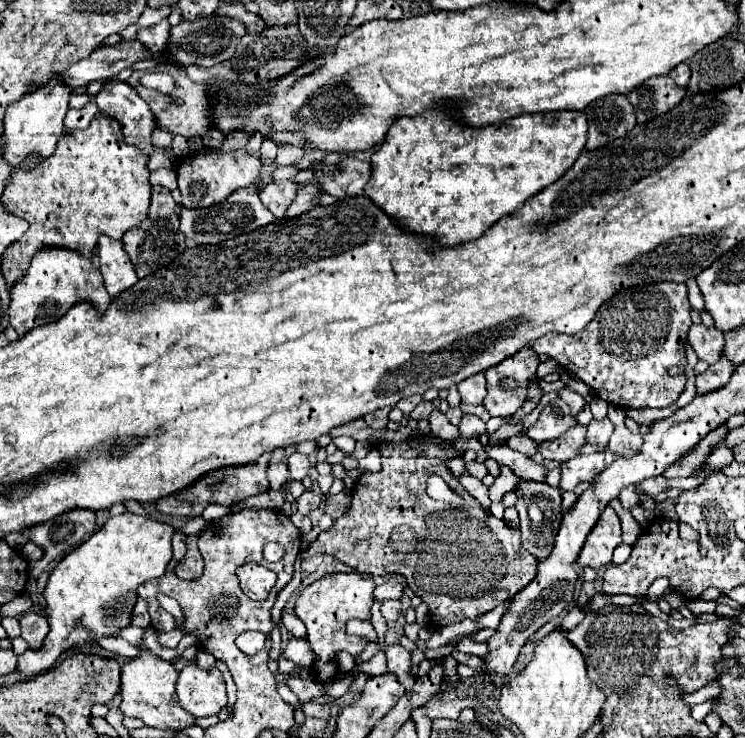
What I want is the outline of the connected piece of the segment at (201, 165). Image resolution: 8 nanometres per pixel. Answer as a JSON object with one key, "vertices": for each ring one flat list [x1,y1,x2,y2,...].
{"vertices":[[201,149,195,157,183,159,177,165,177,183,179,183,179,191,181,191,181,207,185,209,203,209,203,207,211,207,215,203,225,201,233,191,241,189,241,187,249,187,261,173,261,161,259,161,259,153,249,155,245,149,241,151,231,151,231,153,223,153,217,155,213,151]]}

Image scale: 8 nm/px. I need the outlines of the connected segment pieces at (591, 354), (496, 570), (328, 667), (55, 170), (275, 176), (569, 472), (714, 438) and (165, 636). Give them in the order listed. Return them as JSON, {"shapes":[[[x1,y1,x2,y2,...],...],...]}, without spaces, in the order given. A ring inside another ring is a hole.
{"shapes":[[[651,283,643,287,625,289,605,301,595,319,575,335,559,335,547,333,533,343,533,351,537,355,545,353,547,357,555,359,567,373,583,379,599,399,625,407,625,409,643,409,643,407,669,407,673,405,681,391,685,389,687,375,667,375,671,365,687,365,685,357,685,343,687,331,691,327,691,305,687,299,685,283]],[[407,439,403,443,377,443,381,451,381,471,363,473,355,481,351,491,349,509,333,523,331,529,321,531,317,541,305,551,305,557,315,553,329,553,367,575,403,575,407,587,423,599,429,607,429,625,433,629,459,623,463,619,479,619,487,611,495,609,499,601,511,599,517,591,533,581,537,575,537,559,521,547,519,529,507,527,505,521,491,517,475,497,471,497,449,469,441,465,447,449,421,439],[441,475,455,493,465,499,465,505,451,505,433,501,427,493,427,479]],[[335,573,335,575,325,575,319,581,313,583,313,615,309,617,301,617,301,621,307,627,307,641,311,643,311,649,315,653,315,661,313,661,313,675,317,681,327,683,333,681,339,671,339,667,335,667,335,659,339,651,347,651,353,657,361,655,361,651,365,649,365,645,369,643,365,637,359,635,349,635,345,631,345,623,349,619,361,619,361,621,369,621,371,619,371,605,373,605,373,589,375,583,371,579,363,579,359,573]],[[97,113,85,131,61,137,51,157,41,159,35,169,21,167,7,181,1,203,5,211,29,223,27,233,7,247,3,255,3,277,7,285,21,281,29,263,43,247,65,247,91,257,99,235,121,239,123,233,143,223,149,203,151,185,147,155,123,143,121,125,105,113]],[[294,165,291,166,279,166,272,174,272,181,281,181,293,179,300,172]],[[593,453,593,455,577,455,561,465,561,491,573,491,579,483,591,481,595,475,599,475,605,469,605,453]],[[721,425,721,427,713,429,705,439,701,439,701,443,697,443,697,447,693,447,693,451,687,451,681,459,677,459,677,463,667,467,663,471,663,477,675,479,675,477,689,477,689,475,693,475,693,471,697,467,707,463,707,457,713,453,715,445,719,445,721,439,727,437,727,433,729,433,727,425]],[[169,631,169,633,161,633,159,635,159,643,161,643,161,647,177,647,177,643,181,641,181,631]]]}

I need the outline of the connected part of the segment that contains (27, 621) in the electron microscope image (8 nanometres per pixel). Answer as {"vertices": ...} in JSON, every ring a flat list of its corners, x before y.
{"vertices":[[25,613,21,619,21,637,27,641,29,649,41,649,41,643,49,631,49,625,47,625,47,619,43,615,37,615,37,613]]}

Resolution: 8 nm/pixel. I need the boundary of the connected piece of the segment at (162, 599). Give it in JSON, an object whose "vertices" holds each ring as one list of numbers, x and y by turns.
{"vertices":[[157,595,157,601,159,601,159,605,161,605,165,611,169,611,169,613,177,619,179,625,183,623,183,613,181,613,181,607,177,605,175,599,171,599,171,597,167,597,167,595]]}

